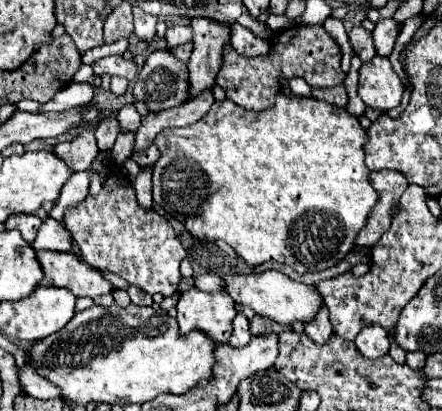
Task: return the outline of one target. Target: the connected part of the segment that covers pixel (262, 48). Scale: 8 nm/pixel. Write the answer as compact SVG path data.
M229 24L229 44L243 56L261 56L269 52L269 42L263 38L257 38L251 30L247 30L245 26L237 26L237 24Z

